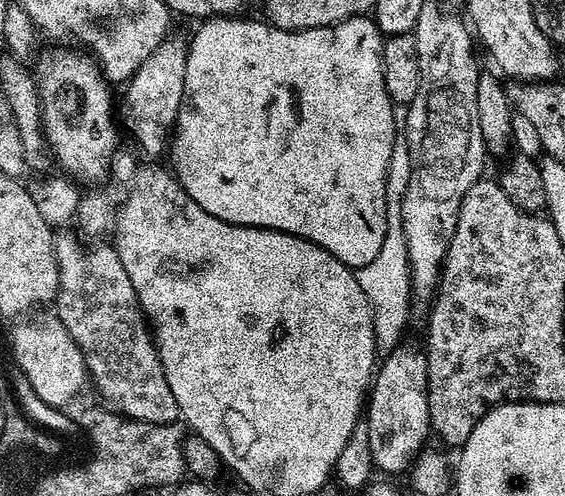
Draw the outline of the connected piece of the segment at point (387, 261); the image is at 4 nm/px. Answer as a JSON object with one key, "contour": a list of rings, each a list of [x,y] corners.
{"contour":[[[396,134],[393,138],[393,154],[389,158],[389,170],[385,182],[385,202],[387,203],[387,229],[385,242],[381,242],[381,251],[365,266],[354,269],[357,282],[365,298],[369,298],[369,306],[373,314],[373,330],[375,331],[375,346],[380,353],[392,352],[398,347],[403,337],[403,327],[407,324],[409,306],[413,304],[411,290],[411,268],[407,254],[407,243],[403,233],[401,218],[401,202],[405,194],[405,186],[409,186],[411,159],[407,137]]]}

